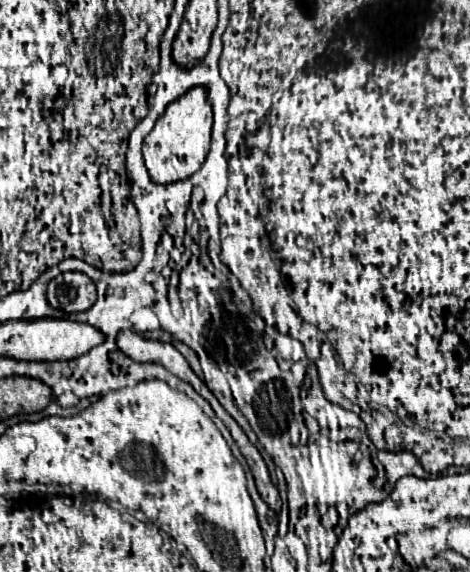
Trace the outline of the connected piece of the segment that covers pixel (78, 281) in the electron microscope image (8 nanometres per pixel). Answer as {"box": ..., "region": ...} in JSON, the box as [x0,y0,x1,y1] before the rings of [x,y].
{"box":[48,273,96,313],"region":[[[64,273],[50,281],[48,303],[62,313],[80,313],[94,305],[96,287],[84,273]]]}

